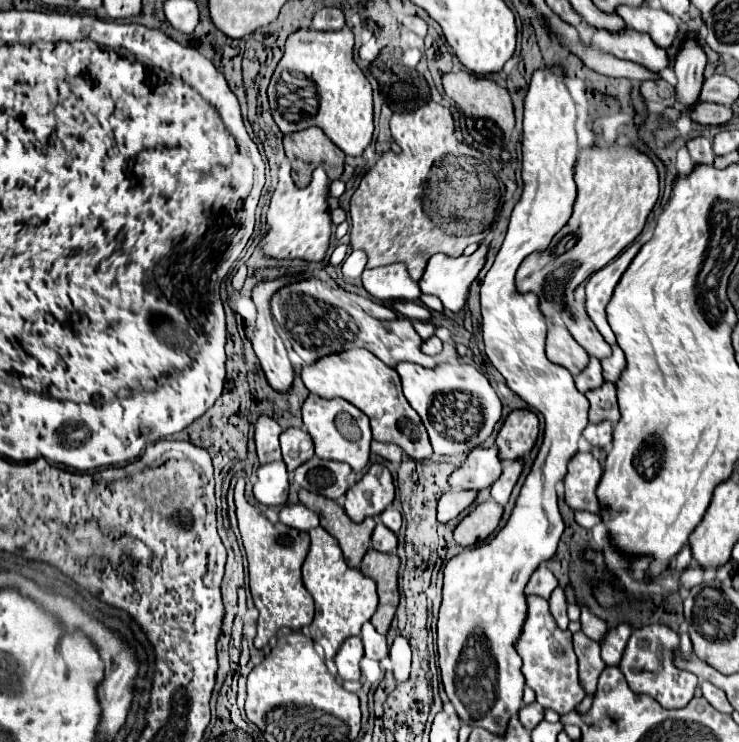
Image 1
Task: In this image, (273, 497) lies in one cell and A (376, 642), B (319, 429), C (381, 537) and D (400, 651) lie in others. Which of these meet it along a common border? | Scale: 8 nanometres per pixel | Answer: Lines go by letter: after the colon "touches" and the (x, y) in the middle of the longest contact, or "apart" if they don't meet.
A: apart
B: apart
C: apart
D: apart

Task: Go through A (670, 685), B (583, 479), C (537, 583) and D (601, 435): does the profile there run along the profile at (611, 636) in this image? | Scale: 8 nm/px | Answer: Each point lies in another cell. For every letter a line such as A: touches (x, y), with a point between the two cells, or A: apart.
A: touches (624, 648)
B: apart
C: apart
D: apart

